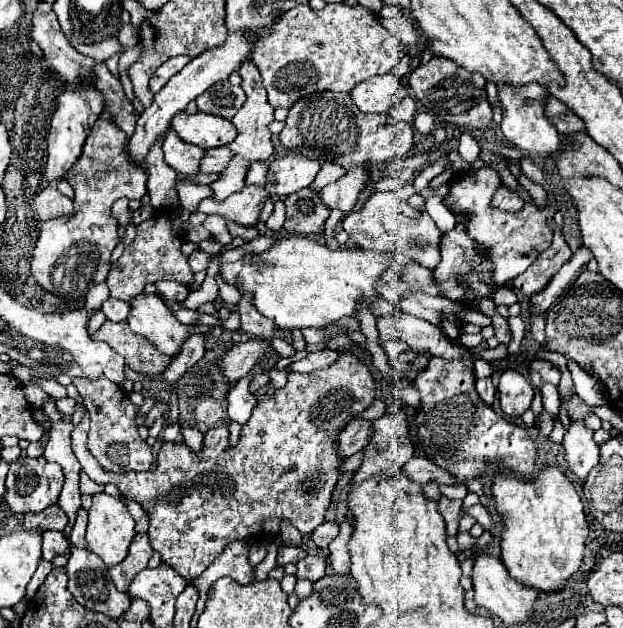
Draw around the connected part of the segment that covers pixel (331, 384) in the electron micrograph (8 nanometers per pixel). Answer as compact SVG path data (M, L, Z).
M339 352L339 358L315 372L315 374L289 374L283 388L253 408L251 420L243 426L243 434L237 446L229 448L227 424L217 426L205 434L203 450L199 454L191 452L185 444L165 442L159 450L155 468L147 472L107 472L95 462L93 454L87 450L89 416L83 414L81 424L71 432L71 448L87 476L99 484L115 484L127 500L137 500L149 516L149 540L155 552L161 554L165 564L171 564L185 580L197 578L221 552L223 548L241 538L269 538L279 530L281 520L289 520L303 536L309 536L323 520L327 506L331 502L331 492L339 480L339 464L343 462L335 450L335 438L341 428L347 426L355 416L361 414L375 398L375 380L361 362L359 356L351 352Z

